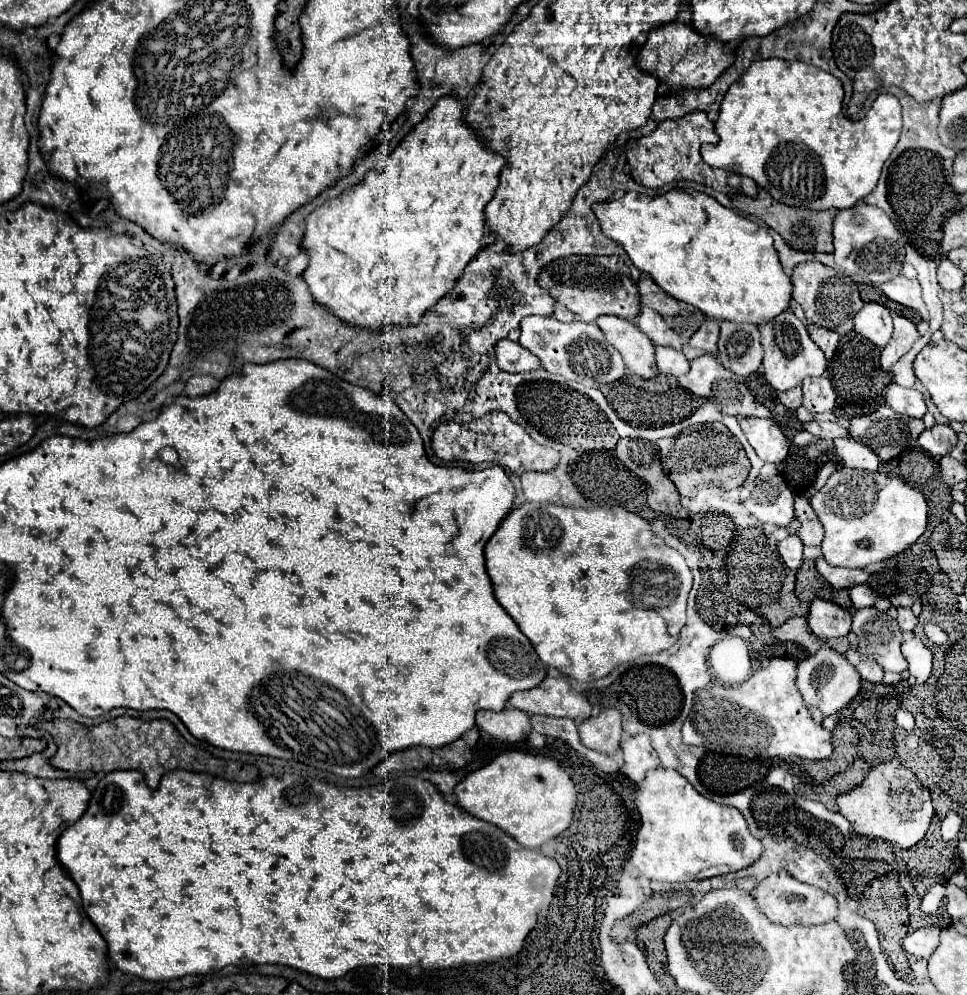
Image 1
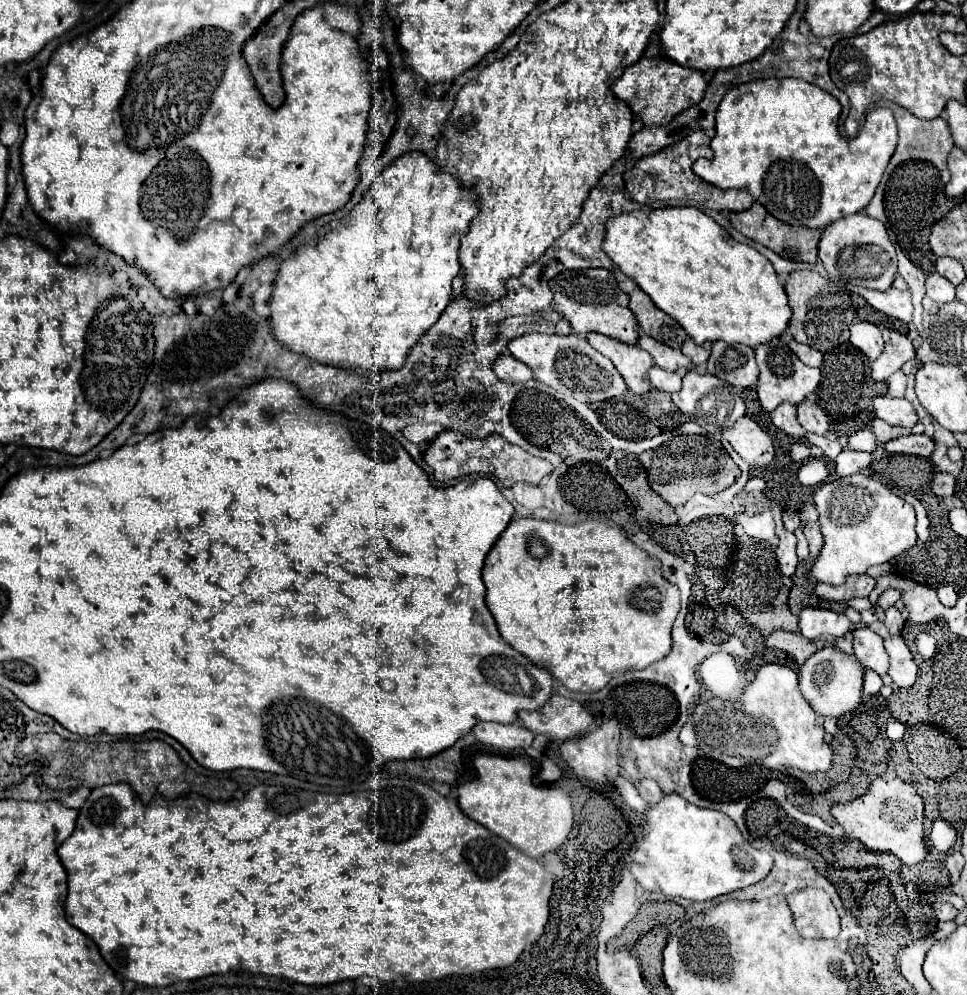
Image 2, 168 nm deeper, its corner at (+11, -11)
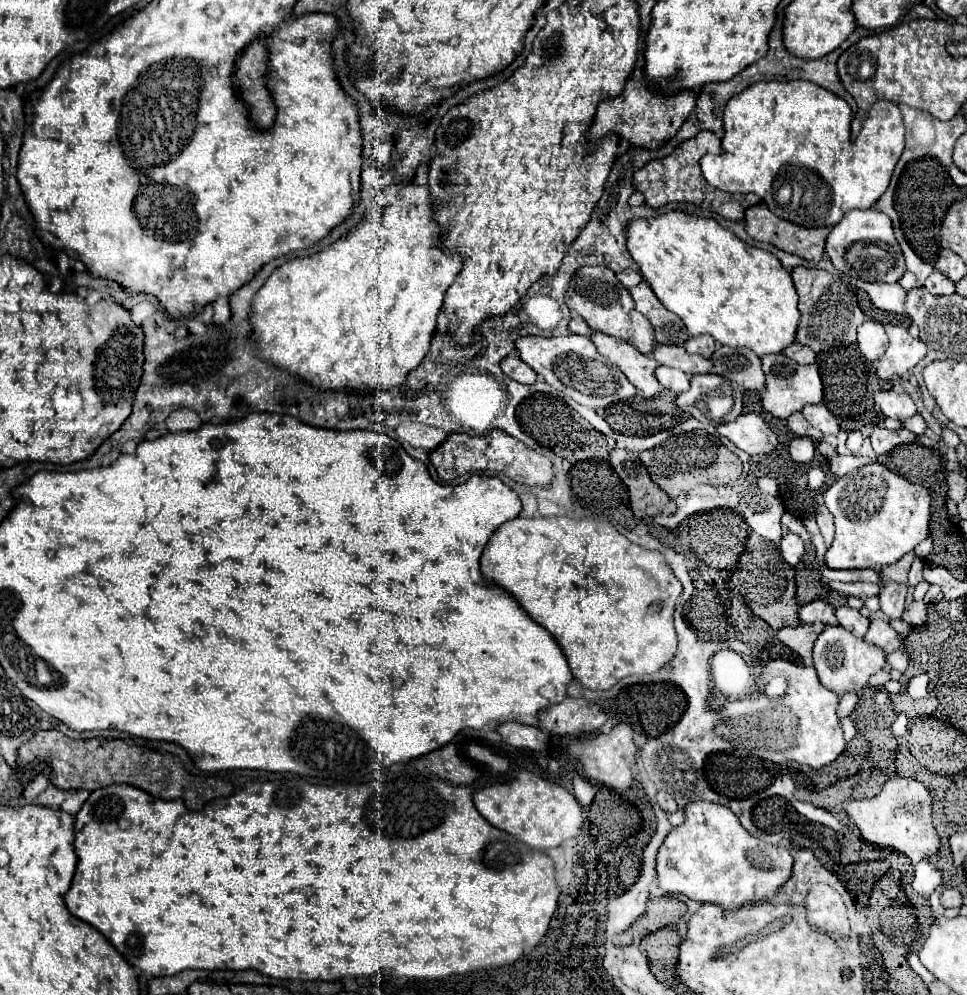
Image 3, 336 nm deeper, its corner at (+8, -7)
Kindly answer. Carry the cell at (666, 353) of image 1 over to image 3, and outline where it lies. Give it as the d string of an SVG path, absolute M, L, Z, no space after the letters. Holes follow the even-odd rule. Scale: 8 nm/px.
M658 366L658 368L656 368L656 378L658 378L658 382L660 382L664 388L668 388L668 390L672 390L672 392L676 392L676 394L686 392L686 390L690 388L690 378L688 378L684 372L676 370L676 368Z

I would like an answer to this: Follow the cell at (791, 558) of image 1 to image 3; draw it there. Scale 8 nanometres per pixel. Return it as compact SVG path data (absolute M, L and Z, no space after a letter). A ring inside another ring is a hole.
M788 532L782 542L780 542L780 550L782 550L782 556L784 560L790 564L790 566L796 566L800 562L800 556L804 554L804 542L798 534L794 532Z

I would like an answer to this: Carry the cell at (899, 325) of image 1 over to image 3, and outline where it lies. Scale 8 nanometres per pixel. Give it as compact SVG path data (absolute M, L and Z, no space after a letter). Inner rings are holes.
M886 324L886 332L890 338L890 346L878 360L876 374L882 380L892 380L894 376L902 376L912 370L926 356L926 346L922 340L912 338L902 326Z

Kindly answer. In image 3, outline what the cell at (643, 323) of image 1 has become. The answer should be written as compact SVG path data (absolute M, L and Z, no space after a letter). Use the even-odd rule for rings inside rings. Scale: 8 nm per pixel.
M656 344L656 348L652 350L652 354L660 364L670 366L670 368L678 368L686 374L706 374L712 368L712 362L708 358L702 356L694 356L688 354L684 350L684 346L662 346Z

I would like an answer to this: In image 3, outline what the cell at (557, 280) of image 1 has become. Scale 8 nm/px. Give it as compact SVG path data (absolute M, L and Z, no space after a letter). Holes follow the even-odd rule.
M586 266L576 270L572 274L572 280L566 292L566 306L578 312L594 332L604 332L608 336L622 338L634 348L638 348L642 354L650 354L652 348L656 346L650 320L640 312L636 312L630 292L620 284L620 280L610 268Z

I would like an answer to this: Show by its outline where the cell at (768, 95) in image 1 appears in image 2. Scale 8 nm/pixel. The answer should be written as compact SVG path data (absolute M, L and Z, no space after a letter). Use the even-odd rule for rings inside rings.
M771 78L771 80L757 80L753 84L741 84L741 86L733 88L733 90L729 90L723 96L721 104L719 104L719 110L717 110L717 134L711 140L713 158L711 160L699 158L693 164L693 172L699 178L703 178L705 182L709 182L709 184L713 184L717 188L723 188L723 190L727 190L727 188L749 190L751 196L759 204L763 204L769 214L773 214L781 222L787 222L787 224L793 224L793 226L807 226L807 228L821 228L823 230L831 222L835 222L835 220L839 220L839 218L843 218L847 214L855 214L855 212L863 210L871 202L871 198L873 198L873 194L875 194L875 190L877 190L877 186L881 182L881 176L883 176L883 172L885 172L885 168L887 168L887 164L889 164L889 160L891 160L891 156L893 156L893 152L897 148L897 124L895 124L893 112L889 108L871 110L867 114L867 120L865 120L865 124L860 129L860 133L853 139L845 138L845 136L839 134L839 126L837 126L839 114L841 114L841 104L833 96L827 94L825 90L821 90L815 84L809 84L805 80L797 80L797 78L777 80L777 78Z

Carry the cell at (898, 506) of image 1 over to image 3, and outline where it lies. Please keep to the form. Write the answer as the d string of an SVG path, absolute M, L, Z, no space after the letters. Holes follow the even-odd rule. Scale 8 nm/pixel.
M876 464L876 476L868 476L864 468L844 476L844 492L840 492L840 504L836 504L836 500L826 500L826 504L832 504L828 510L834 514L836 524L834 542L824 556L826 566L832 570L888 566L900 560L906 552L914 550L928 536L928 490L892 474L882 464Z

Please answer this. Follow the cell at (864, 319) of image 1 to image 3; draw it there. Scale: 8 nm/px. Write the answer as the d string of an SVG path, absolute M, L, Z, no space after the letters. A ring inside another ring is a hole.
M866 320L858 328L858 348L868 360L878 360L888 348L888 336L880 322Z

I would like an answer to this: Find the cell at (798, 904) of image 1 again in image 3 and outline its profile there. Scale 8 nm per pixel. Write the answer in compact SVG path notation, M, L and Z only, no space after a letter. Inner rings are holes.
M814 884L806 894L804 908L812 928L818 928L828 936L848 938L850 924L846 916L846 906L834 888L826 884Z

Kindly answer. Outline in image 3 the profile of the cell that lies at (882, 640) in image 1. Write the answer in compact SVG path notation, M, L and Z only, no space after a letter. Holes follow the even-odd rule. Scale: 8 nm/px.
M872 620L872 622L870 622L870 630L866 632L864 640L866 640L868 644L876 644L876 646L882 648L886 654L888 654L888 652L894 652L894 650L900 648L900 644L902 644L900 638L898 638L898 634L896 634L896 630L890 628L890 624L884 622L884 620Z

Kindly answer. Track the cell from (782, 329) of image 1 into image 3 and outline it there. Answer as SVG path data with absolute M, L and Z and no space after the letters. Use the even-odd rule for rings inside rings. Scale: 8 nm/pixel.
M778 352L762 356L762 370L766 374L766 390L762 394L762 406L766 412L778 418L788 418L792 412L802 410L806 404L818 404L822 400L822 380L816 364L802 366Z

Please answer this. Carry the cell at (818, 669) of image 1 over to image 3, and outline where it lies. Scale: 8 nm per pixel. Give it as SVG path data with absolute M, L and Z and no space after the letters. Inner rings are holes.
M826 626L814 644L814 668L820 676L820 684L836 692L836 696L844 696L848 692L860 694L868 686L868 678L884 666L884 658L886 654L880 648L852 636L842 626Z

